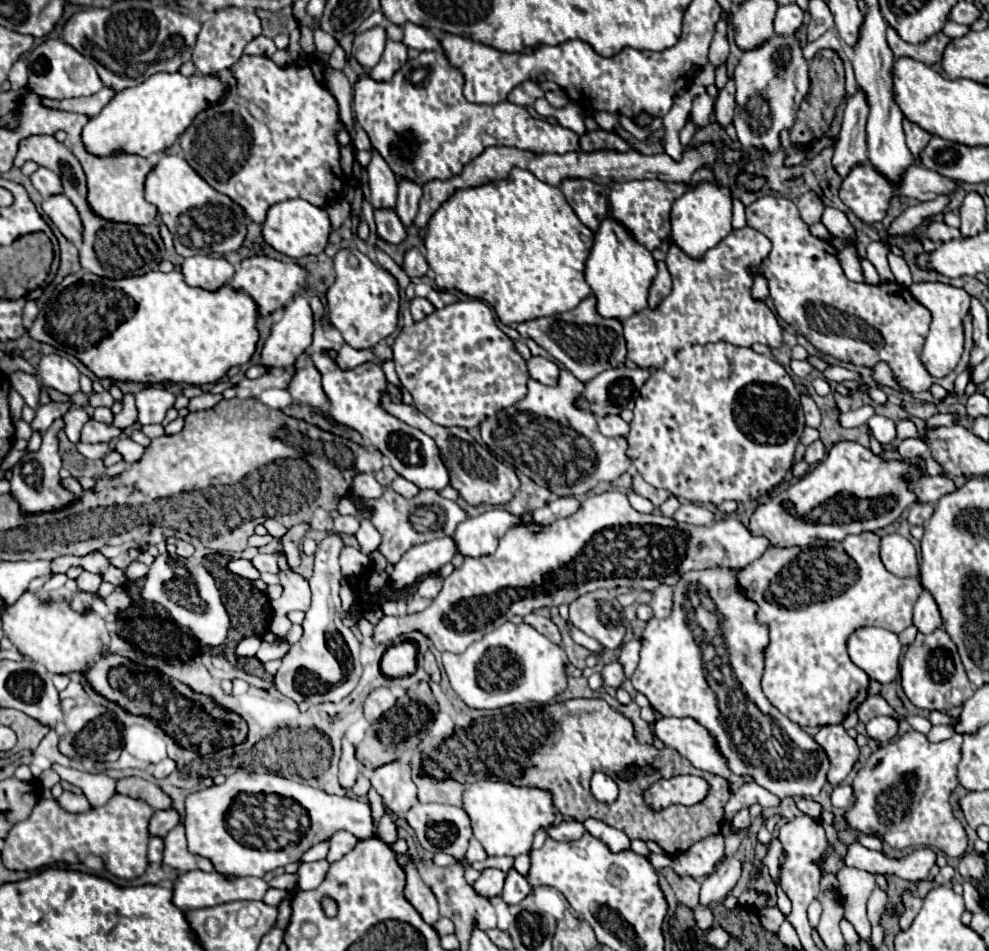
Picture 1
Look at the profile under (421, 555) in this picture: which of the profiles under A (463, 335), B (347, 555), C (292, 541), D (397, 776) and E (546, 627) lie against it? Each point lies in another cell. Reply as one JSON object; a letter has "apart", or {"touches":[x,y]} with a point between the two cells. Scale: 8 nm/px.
{"A":"apart","B":"apart","C":"apart","D":"apart","E":"apart"}

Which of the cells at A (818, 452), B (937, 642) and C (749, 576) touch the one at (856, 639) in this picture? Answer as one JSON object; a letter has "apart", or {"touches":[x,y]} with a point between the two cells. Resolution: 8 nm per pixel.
{"A":"apart","B":{"touches":[899,663]},"C":{"touches":[847,651]}}

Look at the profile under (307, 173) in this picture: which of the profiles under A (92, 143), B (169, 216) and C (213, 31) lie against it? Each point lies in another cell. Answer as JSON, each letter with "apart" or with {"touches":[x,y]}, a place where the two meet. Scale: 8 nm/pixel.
{"A":{"touches":[201,112]},"B":{"touches":[212,186]},"C":{"touches":[236,62]}}

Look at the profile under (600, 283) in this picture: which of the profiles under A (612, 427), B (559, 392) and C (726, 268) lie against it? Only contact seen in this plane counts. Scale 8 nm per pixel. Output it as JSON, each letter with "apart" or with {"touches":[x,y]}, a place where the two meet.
{"A":"apart","B":"apart","C":{"touches":[634,312]}}

